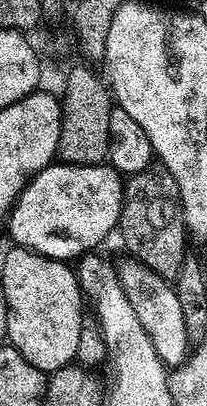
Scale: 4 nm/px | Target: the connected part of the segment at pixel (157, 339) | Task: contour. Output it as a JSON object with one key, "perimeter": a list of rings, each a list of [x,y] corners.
{"perimeter":[[[124,258],[115,267],[126,302],[130,302],[134,314],[138,314],[138,322],[142,322],[142,330],[146,330],[158,358],[165,366],[184,363],[190,352],[190,341],[182,322],[182,305],[178,302],[175,287],[165,277],[154,274],[154,270],[147,268],[141,260]]]}

